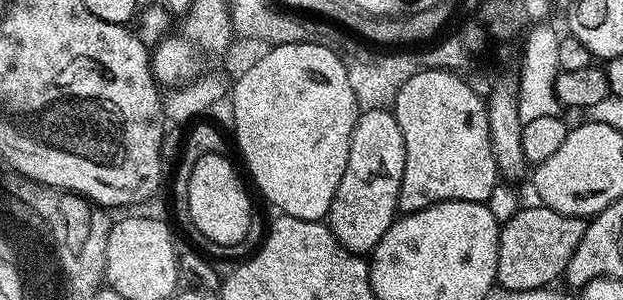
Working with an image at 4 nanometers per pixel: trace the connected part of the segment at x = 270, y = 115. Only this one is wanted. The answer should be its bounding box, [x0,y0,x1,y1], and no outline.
[231,41,359,220]

